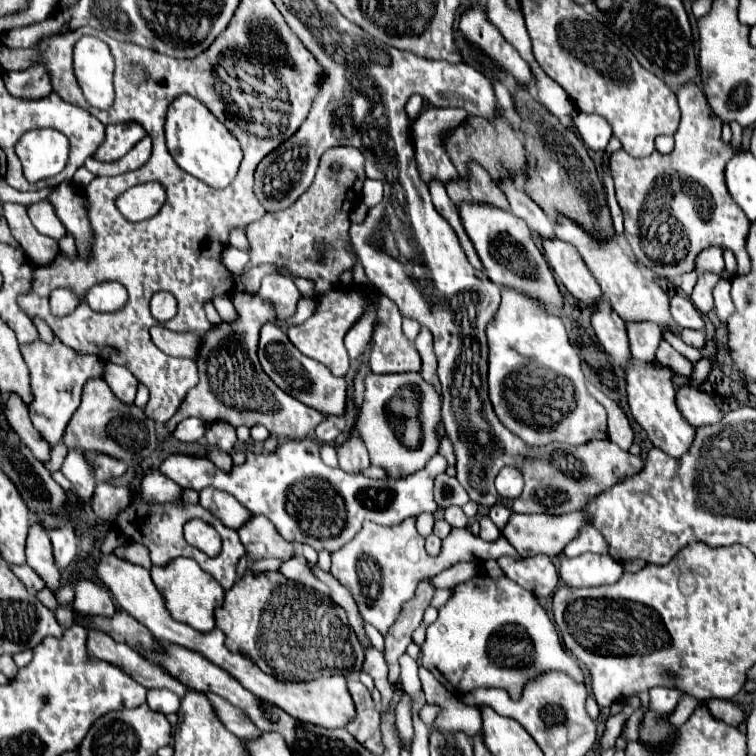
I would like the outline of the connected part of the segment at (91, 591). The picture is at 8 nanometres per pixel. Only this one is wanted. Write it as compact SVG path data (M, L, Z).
M81 580L75 586L73 608L79 612L87 612L89 616L111 618L115 614L115 604L109 598L109 592L101 590L101 584L93 580Z

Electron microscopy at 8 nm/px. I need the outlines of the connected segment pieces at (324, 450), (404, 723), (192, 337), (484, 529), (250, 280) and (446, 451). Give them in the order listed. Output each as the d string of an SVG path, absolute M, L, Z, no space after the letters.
M321 444L321 458L323 458L323 462L325 462L327 466L331 466L331 468L337 468L337 466L339 466L339 464L337 464L337 452L335 452L335 448L329 446L329 444Z
M403 696L403 700L397 706L397 728L399 728L401 742L407 750L411 748L411 742L413 742L413 724L411 724L411 716L409 716L409 706L411 706L409 696Z
M151 328L151 338L153 342L161 344L161 350L169 356L179 356L179 358L191 358L195 360L199 356L203 338L199 334L193 332L185 332L185 334L177 334L171 332L167 328Z
M489 516L481 518L481 532L479 532L479 538L483 538L485 542L493 542L493 540L499 538L499 534L501 534L501 532L497 530L497 526L493 526L493 522L491 522Z
M261 265L245 271L241 279L248 293L256 294L258 292L263 274L279 274L279 268L274 265Z
M447 434L441 438L441 442L439 442L439 454L451 464L451 466L455 466L455 454L453 454L453 444L451 444L451 440L447 438Z

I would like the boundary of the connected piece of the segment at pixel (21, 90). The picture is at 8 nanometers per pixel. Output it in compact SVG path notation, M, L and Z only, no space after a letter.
M41 65L31 66L21 72L7 72L3 76L9 94L25 100L35 100L37 96L47 96L53 92L51 76Z

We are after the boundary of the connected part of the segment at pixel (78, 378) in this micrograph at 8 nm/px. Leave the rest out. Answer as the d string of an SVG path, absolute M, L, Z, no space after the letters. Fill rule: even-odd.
M57 336L51 344L43 340L35 340L31 344L19 344L21 356L31 372L31 390L35 394L33 406L29 406L31 422L37 430L41 430L43 438L55 446L61 442L61 434L73 412L81 402L81 392L87 380L99 378L103 374L101 360L97 356L81 356L79 352L65 346Z

